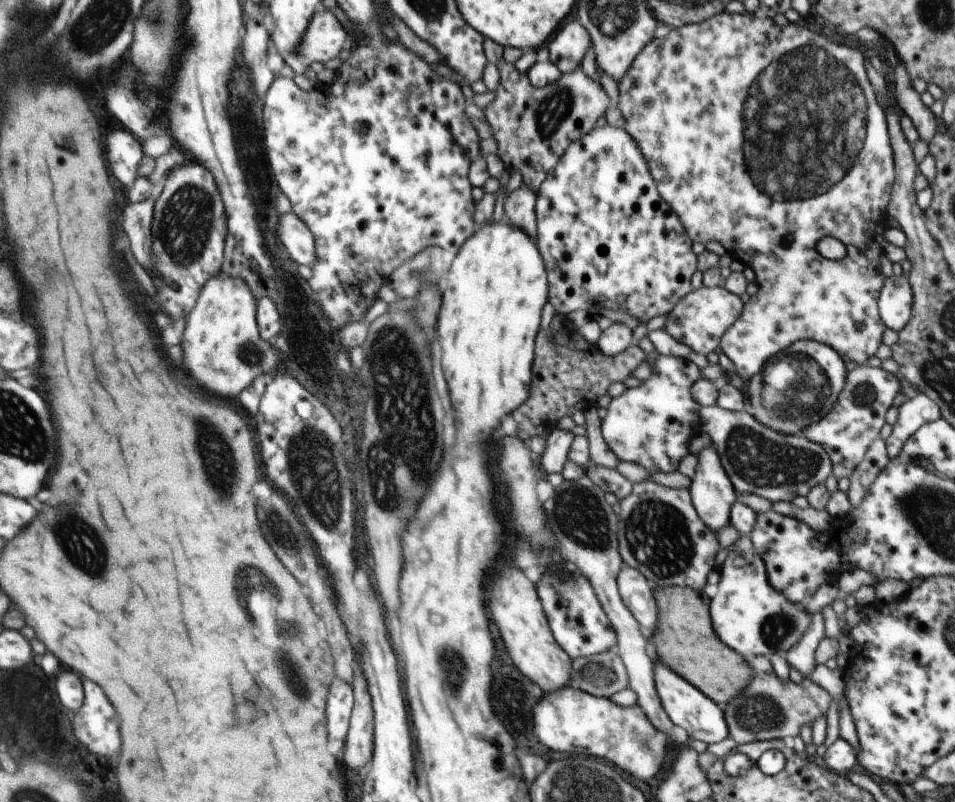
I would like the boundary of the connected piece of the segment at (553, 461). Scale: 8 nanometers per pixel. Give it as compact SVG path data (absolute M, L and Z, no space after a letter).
M553 429L548 434L542 456L542 466L547 474L562 472L568 460L568 453L574 440L574 434L562 429Z

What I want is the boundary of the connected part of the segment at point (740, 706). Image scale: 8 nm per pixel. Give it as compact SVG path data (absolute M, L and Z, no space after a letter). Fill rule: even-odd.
M776 673L756 674L748 682L744 692L740 692L740 696L724 706L729 738L735 740L738 746L756 741L794 738L800 734L800 728L804 724L812 724L816 718L828 712L832 699L824 688L814 684L806 675L800 684L796 684L791 680L782 682Z

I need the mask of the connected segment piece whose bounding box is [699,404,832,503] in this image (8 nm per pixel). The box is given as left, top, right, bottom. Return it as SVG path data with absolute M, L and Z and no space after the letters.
M718 404L703 407L699 416L703 430L710 435L711 442L715 445L716 452L720 456L720 462L738 495L755 494L772 503L778 501L791 503L796 496L807 496L814 486L824 484L826 478L832 474L830 457L820 444L808 440L804 436L803 430L802 432L794 432L794 434L778 432L778 430L772 430L772 428L760 424L747 411L731 411L723 409Z

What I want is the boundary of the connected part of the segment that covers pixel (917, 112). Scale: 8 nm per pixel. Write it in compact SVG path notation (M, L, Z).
M898 64L894 70L895 85L891 92L904 114L916 126L919 139L930 144L931 138L936 134L936 117L922 102L920 94L913 88L910 81L911 78L908 76L904 64Z

